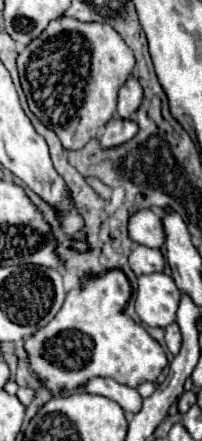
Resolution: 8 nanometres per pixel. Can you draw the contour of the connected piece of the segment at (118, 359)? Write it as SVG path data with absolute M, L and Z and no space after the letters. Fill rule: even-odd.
M121 270L87 278L81 288L67 294L57 316L25 342L31 368L49 390L75 390L93 376L109 376L119 384L135 388L159 376L167 366L167 356L139 324L125 316L129 298L131 284Z

